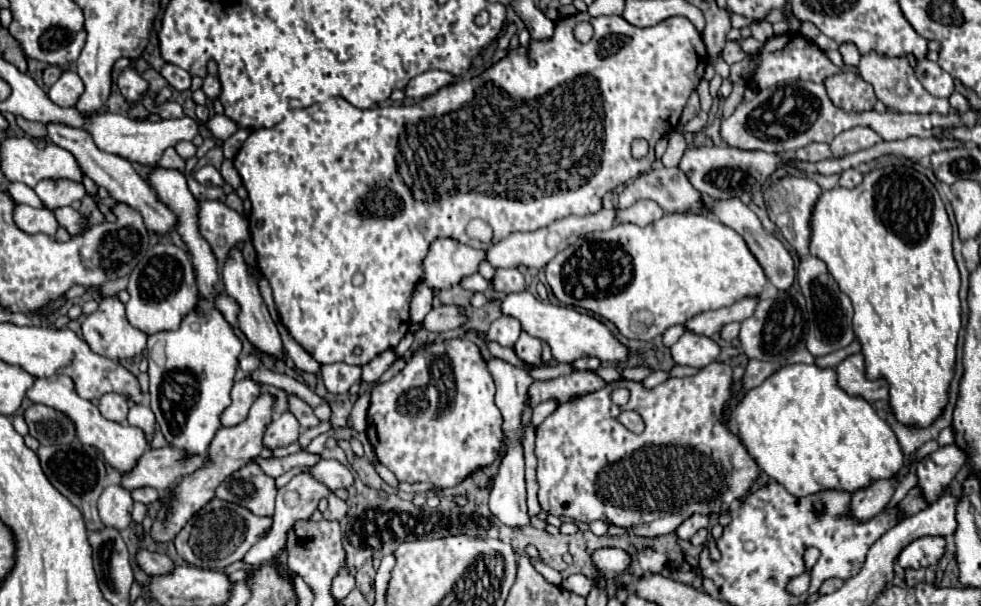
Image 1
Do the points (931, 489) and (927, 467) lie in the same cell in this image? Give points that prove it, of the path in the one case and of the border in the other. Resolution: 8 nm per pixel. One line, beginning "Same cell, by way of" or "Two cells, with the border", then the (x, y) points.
Same cell, by way of (933, 476)

